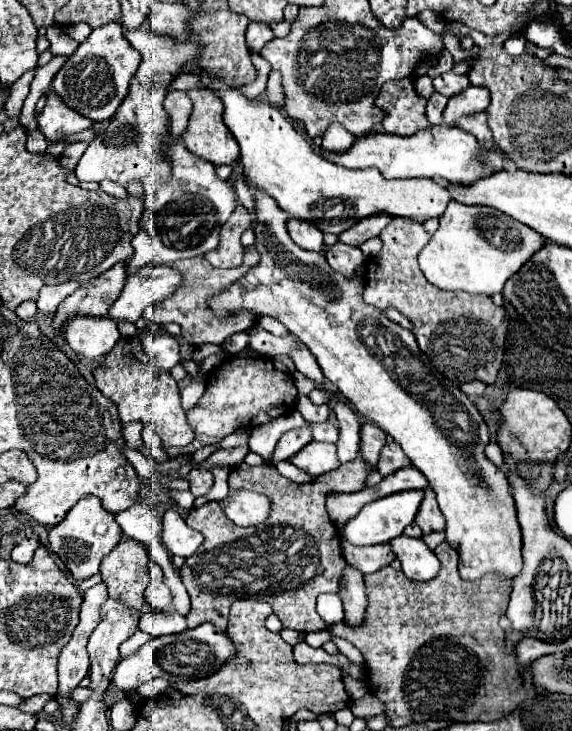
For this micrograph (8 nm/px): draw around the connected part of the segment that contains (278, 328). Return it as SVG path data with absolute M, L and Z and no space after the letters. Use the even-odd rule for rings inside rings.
M262 317L260 321L258 321L258 325L262 327L262 329L266 329L266 331L270 331L270 333L274 333L274 335L284 335L284 333L288 333L286 331L286 327L278 321L278 319L274 319L274 317Z

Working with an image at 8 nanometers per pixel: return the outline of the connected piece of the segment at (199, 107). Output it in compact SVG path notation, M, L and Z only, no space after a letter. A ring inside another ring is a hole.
M192 89L192 91L188 91L188 95L194 103L194 109L192 109L186 131L182 133L186 149L192 151L194 155L214 163L214 165L232 165L234 161L238 161L238 151L240 149L238 149L236 139L232 137L232 133L224 125L224 119L222 119L224 105L222 105L220 97L210 89Z

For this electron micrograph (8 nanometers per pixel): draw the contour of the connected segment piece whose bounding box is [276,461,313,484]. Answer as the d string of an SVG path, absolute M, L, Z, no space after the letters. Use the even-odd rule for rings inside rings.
M281 461L276 465L279 473L292 482L302 484L313 481L313 478L308 473L298 469L290 461Z

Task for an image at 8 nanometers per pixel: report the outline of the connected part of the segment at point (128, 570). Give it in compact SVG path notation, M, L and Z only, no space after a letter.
M124 537L100 565L108 593L120 597L140 613L154 611L143 597L148 585L148 561L150 557L144 543Z

